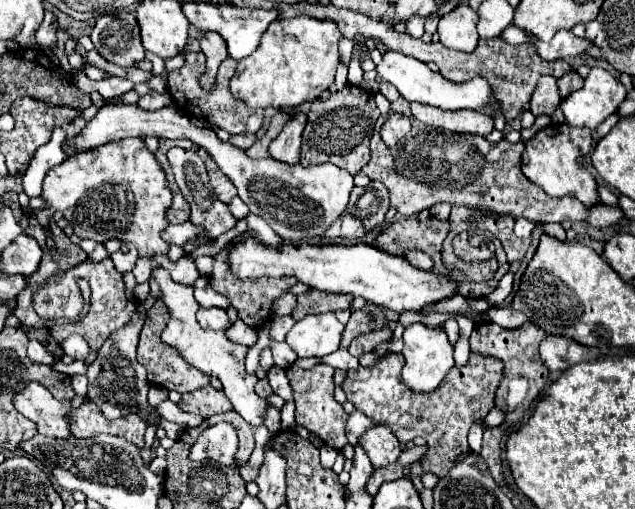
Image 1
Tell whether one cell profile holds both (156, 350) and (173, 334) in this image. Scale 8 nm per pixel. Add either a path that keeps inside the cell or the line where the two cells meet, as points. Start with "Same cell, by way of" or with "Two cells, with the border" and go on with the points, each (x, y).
Two cells, with the border (161, 300), (168, 306), (170, 316), (166, 328), (162, 331), (161, 340), (166, 345), (177, 349), (178, 353), (190, 365), (196, 368)

